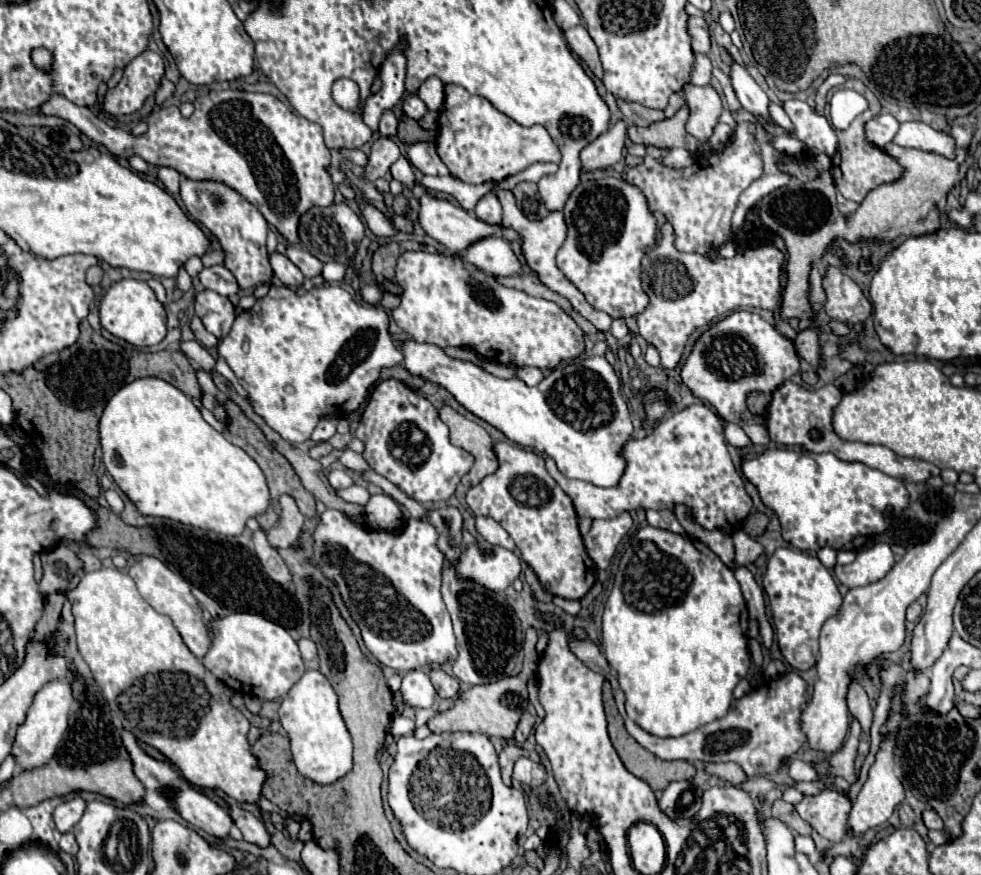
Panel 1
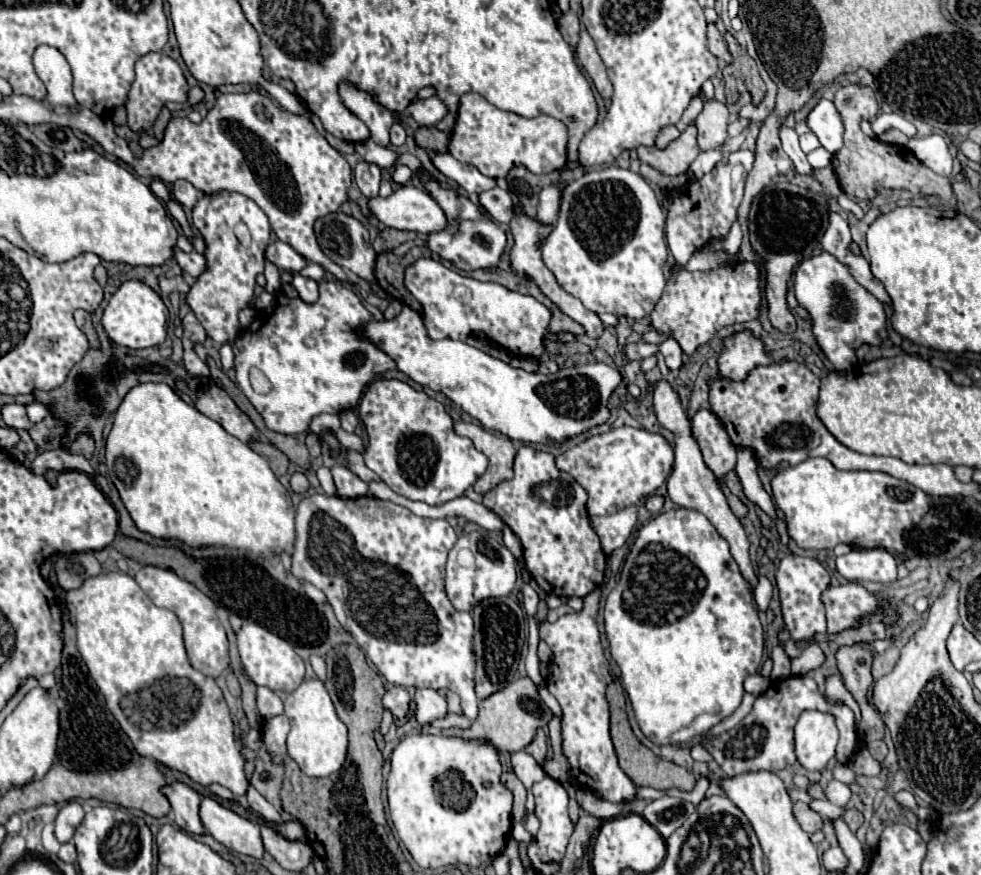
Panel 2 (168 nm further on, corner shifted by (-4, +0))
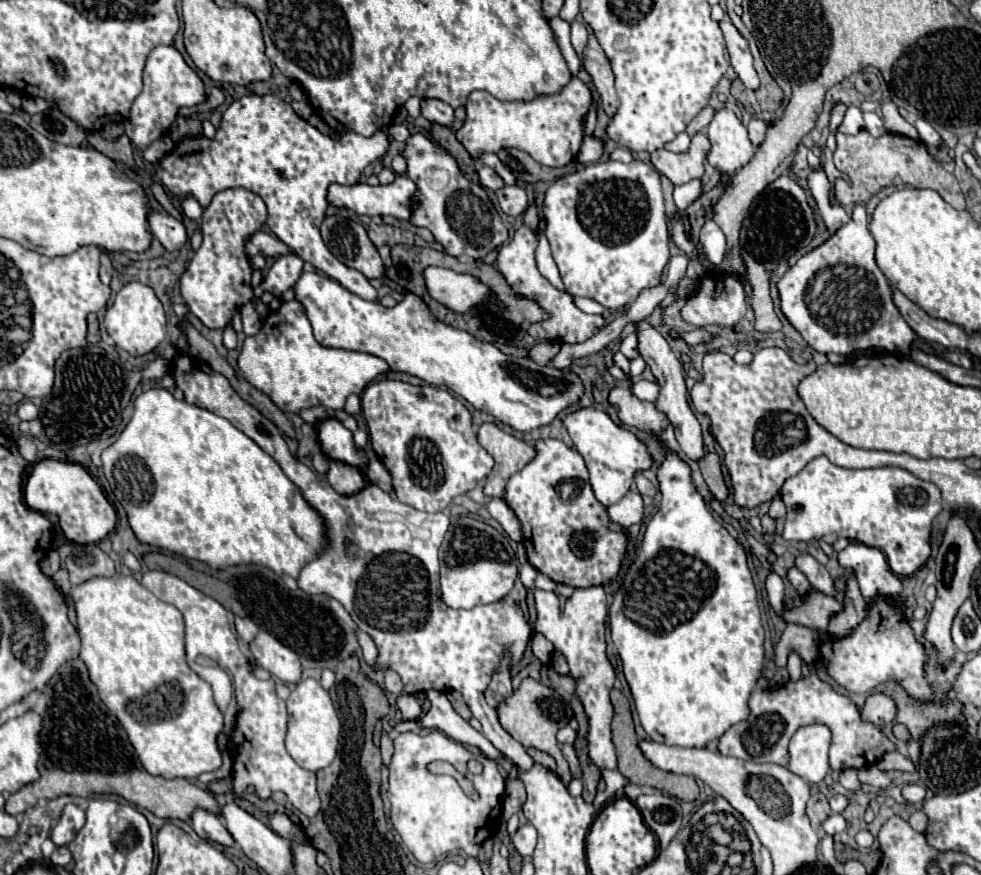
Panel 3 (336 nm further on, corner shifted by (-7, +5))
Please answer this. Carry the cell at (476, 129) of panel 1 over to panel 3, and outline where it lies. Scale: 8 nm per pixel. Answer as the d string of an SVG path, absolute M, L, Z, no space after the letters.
M573 77L559 93L537 95L531 101L501 101L491 93L475 91L467 99L467 119L457 131L457 139L473 159L479 153L497 153L503 147L515 147L529 153L535 161L547 167L563 167L571 163L583 143L583 121L591 107L589 87Z

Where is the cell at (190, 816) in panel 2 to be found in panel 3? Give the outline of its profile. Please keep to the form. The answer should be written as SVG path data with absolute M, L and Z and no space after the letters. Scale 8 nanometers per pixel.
M197 809L197 811L193 813L193 817L189 819L189 825L195 829L195 833L197 833L201 839L215 841L215 843L219 843L219 845L223 845L223 847L233 847L233 845L235 845L231 833L229 833L227 827L223 825L223 821L221 821L217 815L213 815L213 813L205 811L205 809Z

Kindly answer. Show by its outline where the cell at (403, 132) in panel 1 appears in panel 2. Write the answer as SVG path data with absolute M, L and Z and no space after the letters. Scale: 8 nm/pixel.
M420 126L416 132L414 132L414 140L420 148L424 150L438 150L438 152L446 152L448 150L448 140L450 140L450 134L448 132L442 132L438 128L426 128L426 126Z

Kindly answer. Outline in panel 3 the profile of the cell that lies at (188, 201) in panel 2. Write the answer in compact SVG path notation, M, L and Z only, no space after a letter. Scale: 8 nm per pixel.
M185 197L185 199L181 201L181 207L183 207L185 217L189 217L189 219L193 219L193 221L199 221L201 215L203 215L203 207L201 207L193 197Z

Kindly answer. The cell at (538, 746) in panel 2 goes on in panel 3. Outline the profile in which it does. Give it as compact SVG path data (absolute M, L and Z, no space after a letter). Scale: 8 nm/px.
M527 749L527 753L533 757L535 763L539 763L539 765L551 769L551 771L555 771L555 759L553 759L551 755L547 755L547 753L539 753L537 749Z

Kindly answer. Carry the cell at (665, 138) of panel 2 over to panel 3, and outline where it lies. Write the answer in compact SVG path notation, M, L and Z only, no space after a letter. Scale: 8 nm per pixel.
M679 133L673 141L665 143L665 147L673 153L685 153L689 149L689 143L691 143L691 137L687 133Z

